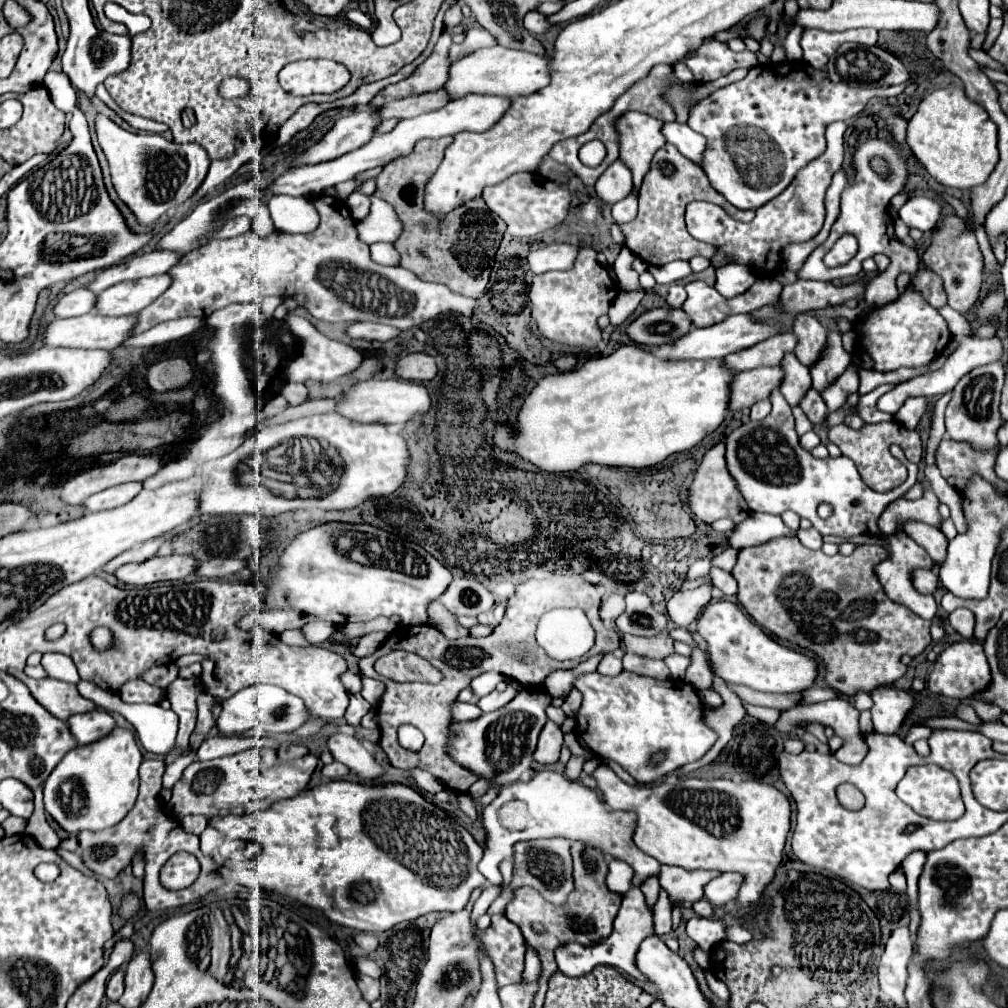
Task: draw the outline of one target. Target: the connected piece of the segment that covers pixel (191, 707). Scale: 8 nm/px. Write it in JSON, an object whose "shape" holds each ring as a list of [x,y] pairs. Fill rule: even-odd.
{"shape":[[[178,677],[166,687],[166,699],[172,703],[172,711],[180,717],[180,729],[178,729],[178,739],[176,739],[176,751],[170,751],[166,755],[166,765],[172,765],[184,749],[190,745],[190,735],[196,727],[196,699],[202,693],[202,687],[196,679],[184,679]]]}

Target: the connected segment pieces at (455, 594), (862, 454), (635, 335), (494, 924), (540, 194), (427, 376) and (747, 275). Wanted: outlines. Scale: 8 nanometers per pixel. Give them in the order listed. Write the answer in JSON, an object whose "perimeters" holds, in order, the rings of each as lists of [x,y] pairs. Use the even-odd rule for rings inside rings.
{"perimeters":[[[[456,577],[438,601],[454,615],[476,617],[494,605],[492,593],[472,577]]],[[[886,421],[886,423],[876,423],[876,425],[866,423],[858,431],[846,427],[844,423],[840,423],[840,425],[836,425],[836,427],[832,427],[828,431],[828,439],[834,445],[840,447],[842,455],[850,457],[856,463],[862,479],[874,491],[890,491],[890,489],[894,489],[894,487],[898,487],[898,485],[902,485],[906,481],[906,467],[898,459],[894,459],[890,455],[890,451],[888,451],[890,443],[900,445],[904,449],[906,457],[912,463],[920,463],[920,459],[922,459],[922,441],[920,441],[920,435],[914,429],[906,429],[898,421]]],[[[656,307],[644,311],[626,327],[626,335],[638,345],[666,345],[680,339],[690,329],[684,311],[672,307]]],[[[494,915],[491,917],[491,925],[486,931],[476,931],[484,951],[490,955],[496,967],[496,979],[498,987],[508,985],[508,983],[518,983],[522,969],[524,969],[524,937],[522,931],[506,919],[506,915]]],[[[518,173],[504,183],[486,187],[484,201],[492,213],[504,219],[504,223],[508,225],[506,233],[510,233],[512,237],[532,237],[564,221],[570,207],[570,191],[536,173]]],[[[410,353],[402,359],[398,359],[396,375],[406,381],[424,383],[438,375],[438,365],[436,365],[434,357],[428,353]]],[[[730,263],[716,269],[716,291],[726,299],[744,293],[754,285],[754,281],[756,281],[756,273],[748,265]]]]}

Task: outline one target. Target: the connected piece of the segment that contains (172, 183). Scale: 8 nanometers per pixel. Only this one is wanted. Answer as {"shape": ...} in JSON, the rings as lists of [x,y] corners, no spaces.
{"shape":[[[96,113],[94,123],[100,147],[110,163],[112,183],[120,199],[144,225],[158,221],[168,213],[168,209],[190,199],[190,195],[198,189],[198,183],[206,177],[210,157],[198,143],[174,143],[158,133],[130,133],[102,113]]]}

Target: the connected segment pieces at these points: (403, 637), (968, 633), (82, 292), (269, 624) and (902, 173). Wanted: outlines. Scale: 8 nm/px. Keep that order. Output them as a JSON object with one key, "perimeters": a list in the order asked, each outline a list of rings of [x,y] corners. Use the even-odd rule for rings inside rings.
{"perimeters":[[[[580,551],[574,555],[574,559],[570,561],[568,569],[564,571],[556,571],[554,577],[550,579],[554,585],[546,585],[544,581],[538,579],[526,579],[522,583],[516,585],[514,595],[508,599],[506,603],[506,613],[502,619],[502,623],[492,631],[492,635],[484,637],[484,639],[474,639],[474,637],[462,637],[462,639],[446,639],[436,627],[432,625],[400,625],[398,629],[394,629],[386,641],[378,647],[376,653],[362,657],[360,659],[360,673],[372,679],[378,679],[378,673],[374,671],[372,663],[391,651],[402,650],[416,653],[420,657],[424,657],[426,661],[430,661],[442,675],[444,679],[436,685],[424,685],[429,683],[396,683],[389,679],[385,680],[384,695],[378,701],[378,721],[380,721],[380,747],[386,751],[390,763],[398,769],[424,769],[428,773],[432,773],[440,783],[448,785],[448,789],[454,789],[458,793],[466,793],[468,787],[476,781],[474,775],[470,775],[470,771],[466,771],[464,767],[458,767],[446,753],[446,727],[450,725],[450,703],[456,701],[456,695],[470,685],[470,681],[486,671],[500,671],[502,675],[512,677],[514,681],[518,681],[524,687],[530,689],[538,689],[542,685],[542,681],[546,679],[546,675],[554,669],[568,669],[578,665],[580,661],[598,655],[598,653],[610,653],[614,649],[620,647],[620,637],[616,631],[604,627],[602,619],[598,617],[598,597],[600,593],[596,591],[596,587],[584,579],[584,571],[588,571],[592,565],[592,551]],[[554,607],[582,607],[582,611],[588,615],[592,627],[596,629],[596,643],[594,647],[580,659],[580,661],[548,661],[548,655],[544,653],[544,649],[536,643],[534,639],[534,631],[536,631],[536,623],[540,619],[542,613],[554,609]],[[400,725],[414,725],[422,731],[422,735],[426,737],[424,745],[420,751],[408,751],[398,743],[398,727]]],[[[956,609],[948,615],[950,625],[954,627],[954,631],[958,631],[964,639],[972,639],[974,637],[974,613],[970,613],[968,609]]],[[[76,289],[72,293],[58,297],[52,311],[56,317],[78,317],[78,315],[94,311],[94,299],[96,299],[94,293],[86,289]]],[[[254,611],[254,613],[244,615],[238,621],[238,629],[250,633],[254,627],[264,627],[278,635],[286,629],[300,629],[310,619],[314,619],[314,617],[298,615],[296,611]]],[[[868,139],[856,153],[854,153],[854,165],[856,165],[856,177],[854,177],[854,183],[846,187],[846,191],[842,193],[842,201],[840,201],[840,217],[836,219],[836,223],[832,225],[832,231],[830,231],[830,237],[820,245],[816,247],[808,259],[804,261],[802,265],[802,275],[810,275],[810,281],[834,281],[834,279],[844,279],[844,277],[856,277],[860,275],[862,271],[862,261],[864,259],[873,257],[877,253],[882,253],[890,257],[890,267],[872,281],[872,285],[868,285],[868,293],[866,293],[866,303],[870,307],[878,307],[878,305],[884,305],[888,301],[894,301],[898,297],[898,287],[896,287],[896,277],[898,273],[902,271],[908,271],[908,273],[914,273],[918,271],[918,253],[916,249],[906,249],[896,233],[894,233],[894,225],[892,225],[892,219],[888,215],[888,203],[890,199],[900,193],[902,185],[906,183],[906,175],[908,175],[908,169],[906,169],[906,157],[898,155],[896,151],[896,145],[892,141],[880,141],[880,139]],[[874,157],[880,157],[886,161],[886,167],[890,171],[888,177],[882,177],[878,175],[874,169],[872,169],[872,159]],[[844,233],[854,233],[854,237],[858,237],[858,253],[842,267],[836,267],[836,269],[826,269],[822,265],[822,257],[826,251],[830,251],[830,247],[844,235]]]]}

